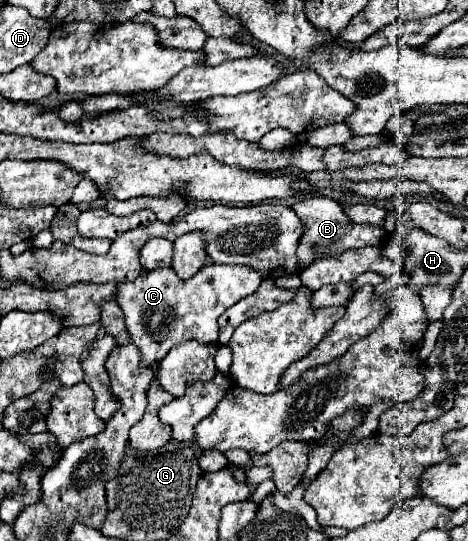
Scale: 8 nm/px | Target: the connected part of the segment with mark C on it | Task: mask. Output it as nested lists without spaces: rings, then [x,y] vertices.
[[[208,264],[192,278],[182,280],[170,266],[138,276],[134,282],[118,284],[118,304],[124,310],[132,344],[140,350],[140,366],[150,368],[180,342],[196,340],[218,344],[218,318],[244,296],[260,286],[262,276],[250,266]]]

